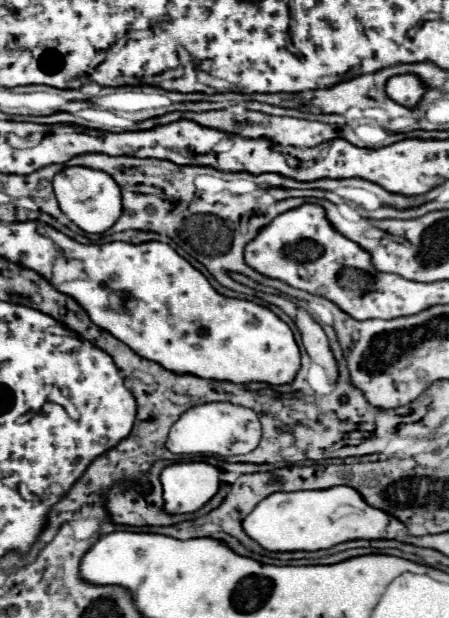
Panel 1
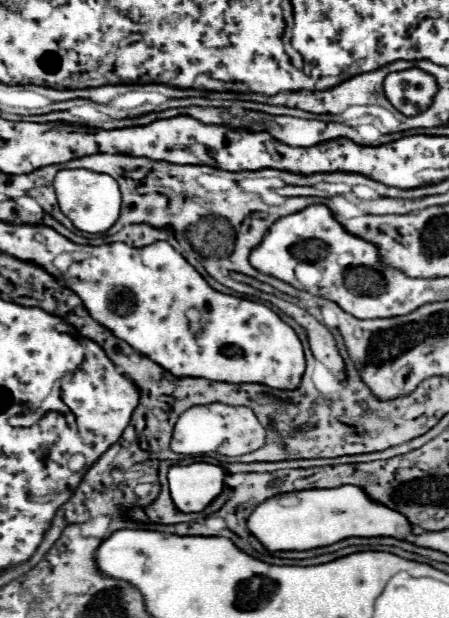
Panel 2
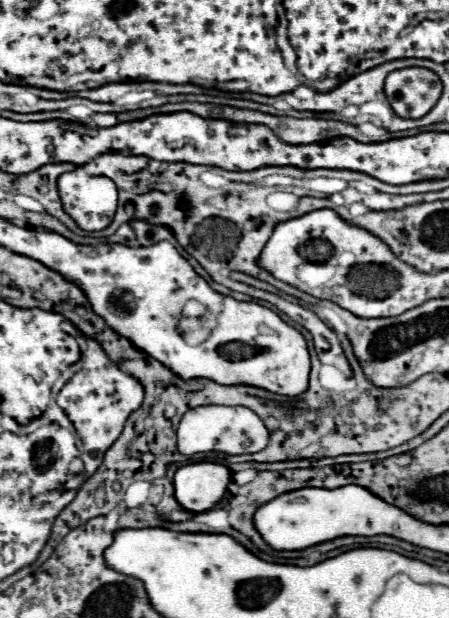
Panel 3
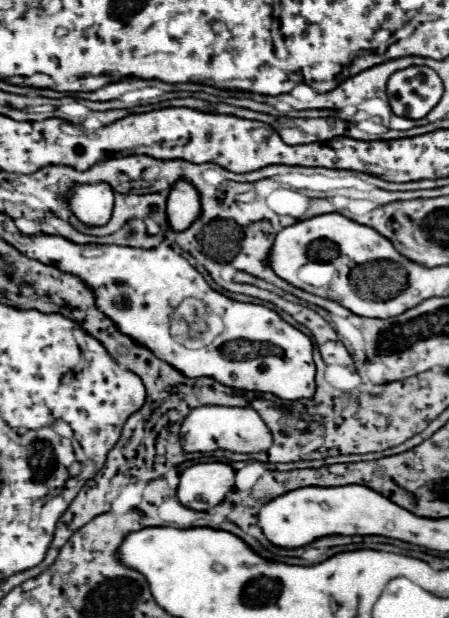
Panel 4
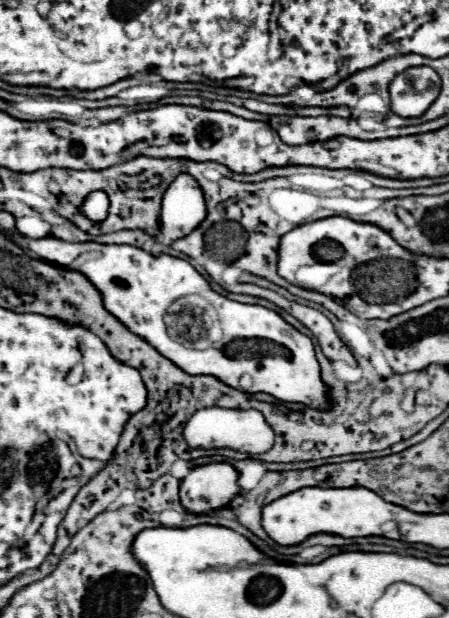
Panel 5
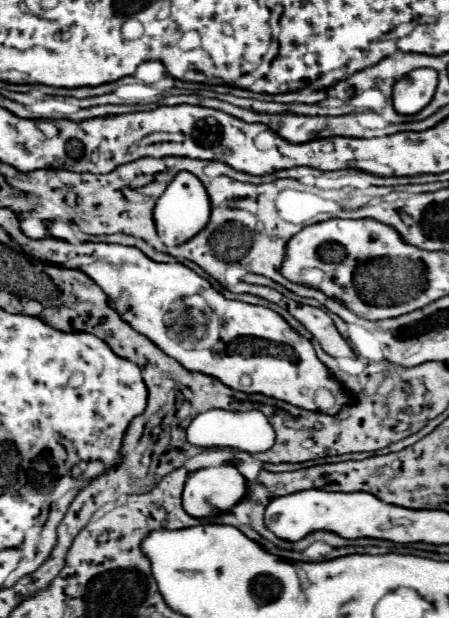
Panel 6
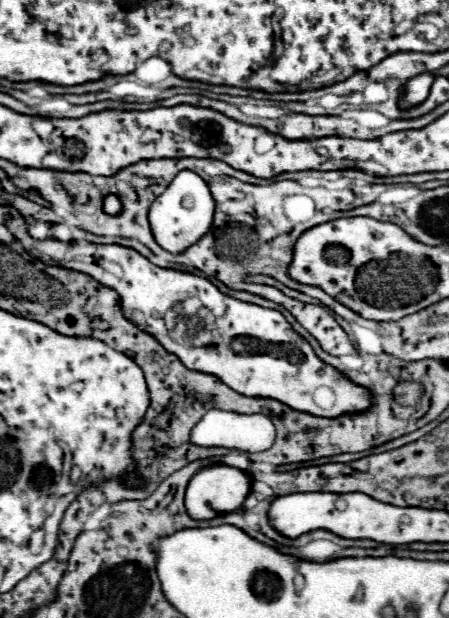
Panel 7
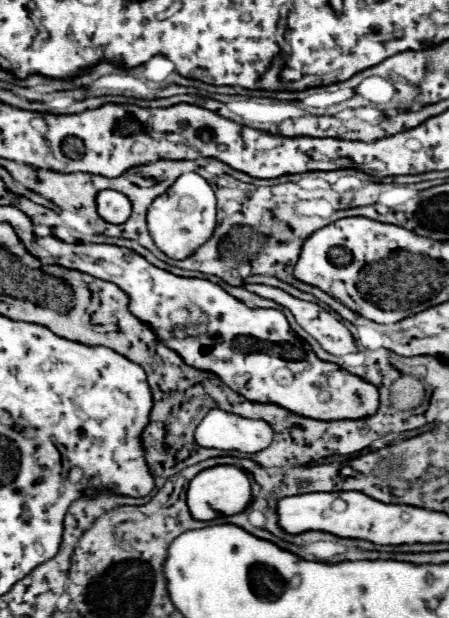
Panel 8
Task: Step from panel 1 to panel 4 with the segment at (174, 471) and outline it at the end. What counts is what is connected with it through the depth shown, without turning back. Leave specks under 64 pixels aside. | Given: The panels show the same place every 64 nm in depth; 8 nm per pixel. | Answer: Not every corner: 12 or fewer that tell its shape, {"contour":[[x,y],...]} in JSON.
{"contour":[[224,462],[182,472],[178,500],[210,510],[234,490]]}

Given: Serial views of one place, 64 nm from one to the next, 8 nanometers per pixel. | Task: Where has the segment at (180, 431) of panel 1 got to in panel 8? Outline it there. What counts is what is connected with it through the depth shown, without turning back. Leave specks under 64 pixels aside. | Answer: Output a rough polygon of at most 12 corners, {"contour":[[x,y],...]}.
{"contour":[[211,410],[200,447],[252,454],[272,442],[264,420]]}

